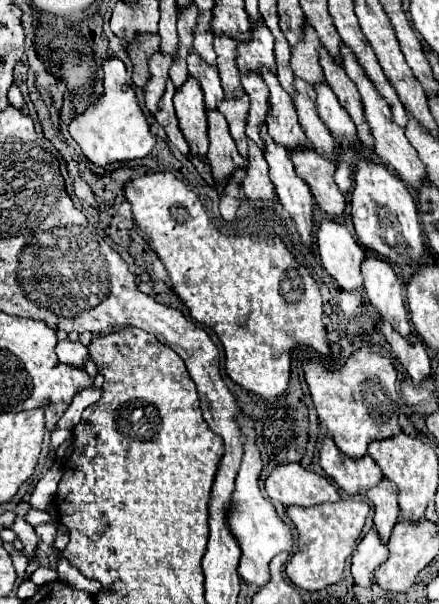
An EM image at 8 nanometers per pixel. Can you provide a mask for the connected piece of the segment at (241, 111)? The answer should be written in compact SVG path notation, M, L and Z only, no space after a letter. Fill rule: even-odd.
M247 93L233 97L233 99L223 99L217 109L225 115L229 129L231 129L231 137L237 143L239 153L245 157L247 155L247 135L245 135L245 121L247 121Z

